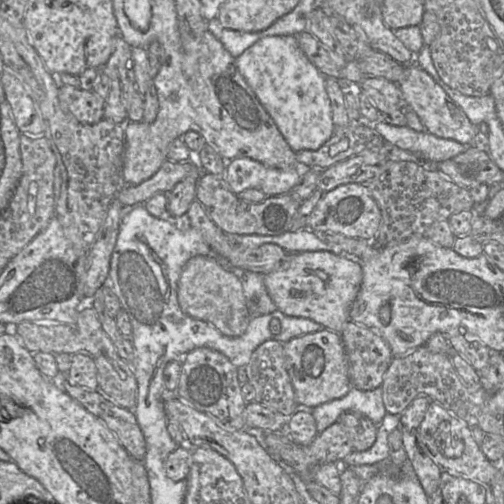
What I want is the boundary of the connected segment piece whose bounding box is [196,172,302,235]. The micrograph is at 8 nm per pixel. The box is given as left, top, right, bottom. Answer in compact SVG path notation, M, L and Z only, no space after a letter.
M203 172L196 185L196 199L202 204L209 218L227 234L280 235L289 231L289 226L300 203L290 193L266 196L262 202L241 199L229 187L225 176Z

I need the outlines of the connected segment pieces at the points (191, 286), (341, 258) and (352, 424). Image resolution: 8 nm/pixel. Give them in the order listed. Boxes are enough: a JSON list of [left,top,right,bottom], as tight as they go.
[[177,256,251,337],[264,251,362,333],[337,411,377,451]]

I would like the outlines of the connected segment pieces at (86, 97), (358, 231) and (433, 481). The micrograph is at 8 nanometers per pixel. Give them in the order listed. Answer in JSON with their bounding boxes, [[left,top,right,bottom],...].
[[58,85,106,124],[307,183,381,242],[401,428,442,497]]

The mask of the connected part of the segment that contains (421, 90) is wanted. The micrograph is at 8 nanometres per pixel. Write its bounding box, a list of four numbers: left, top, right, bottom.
[397,63,478,146]

